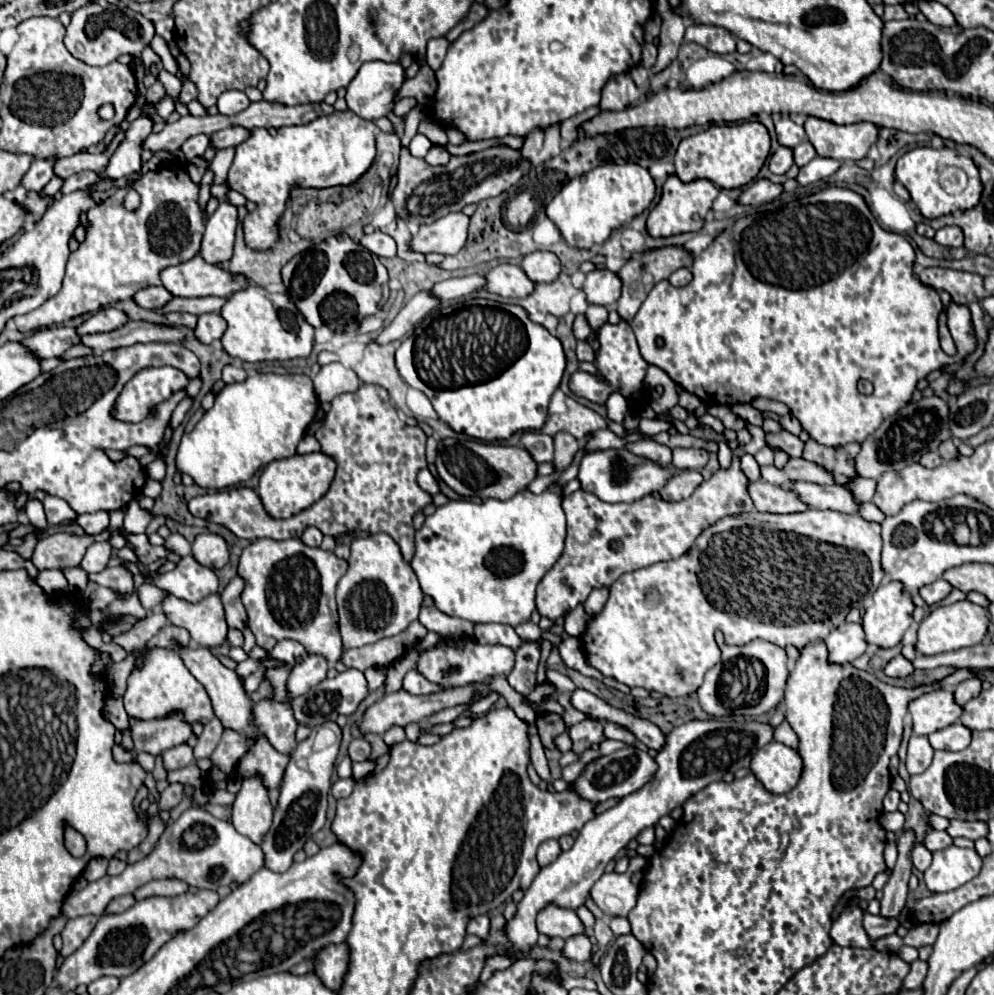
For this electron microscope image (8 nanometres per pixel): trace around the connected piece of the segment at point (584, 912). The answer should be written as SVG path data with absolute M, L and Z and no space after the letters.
M582 905L582 907L578 907L578 909L576 909L576 915L578 915L578 917L580 917L580 921L584 923L586 931L588 931L588 933L592 933L592 925L594 925L594 921L596 921L596 919L594 919L594 915L592 915L592 911L590 911L586 905Z

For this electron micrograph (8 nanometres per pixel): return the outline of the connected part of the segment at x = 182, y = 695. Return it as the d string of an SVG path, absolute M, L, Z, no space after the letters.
M160 647L150 651L148 661L144 663L144 671L132 671L132 675L128 677L124 707L128 715L136 719L156 719L156 717L168 715L170 711L184 713L184 719L190 723L196 723L196 721L208 723L214 717L212 705L204 687L192 677L184 661L180 661L180 655L176 651L168 651Z

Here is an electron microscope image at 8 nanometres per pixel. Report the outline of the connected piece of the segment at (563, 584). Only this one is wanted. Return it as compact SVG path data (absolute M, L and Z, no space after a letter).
M748 425L750 433L752 433L752 443L740 447L734 451L734 459L732 465L728 469L720 469L718 473L714 473L708 481L704 481L688 499L678 501L678 503L670 503L664 501L660 495L648 495L640 501L634 503L604 503L600 501L596 495L592 493L584 493L582 489L564 497L564 513L566 513L566 521L568 521L568 535L566 535L566 545L564 551L560 555L560 559L556 561L556 565L544 575L544 579L538 585L536 591L536 609L542 617L548 619L558 619L558 617L566 617L570 611L576 609L578 603L584 603L590 595L592 589L600 589L600 587L610 587L620 575L648 567L652 563L658 561L668 561L668 559L676 559L680 555L684 555L696 541L696 537L708 529L710 525L714 525L716 521L720 521L722 517L728 515L740 515L740 513L748 513L754 509L754 503L748 495L748 477L744 475L744 471L740 469L740 459L750 453L754 455L766 446L765 436L760 427Z

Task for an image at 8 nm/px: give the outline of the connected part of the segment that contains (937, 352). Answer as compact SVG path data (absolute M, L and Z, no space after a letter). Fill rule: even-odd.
M830 187L824 189L820 193L814 193L806 199L798 199L792 201L788 205L784 205L782 209L776 211L766 211L766 213L756 213L750 217L740 219L738 223L746 223L742 225L742 231L732 231L734 241L738 241L738 253L734 257L734 273L732 273L732 281L730 275L712 275L708 271L692 271L694 279L690 285L678 289L672 287L670 281L660 281L654 285L654 289L648 293L646 301L642 303L642 307L638 309L636 317L632 319L632 331L636 335L638 347L642 357L650 363L660 367L662 371L666 371L670 375L670 379L674 383L678 383L682 389L694 393L702 403L708 405L736 405L736 403L750 403L754 397L766 397L766 399L774 399L774 401L782 401L784 405L790 407L792 415L802 423L802 427L810 433L812 439L816 439L822 445L828 447L838 447L838 445L846 445L850 441L864 441L870 433L874 433L880 423L888 417L892 417L892 413L898 413L912 397L916 383L920 379L924 379L928 373L940 369L942 365L952 365L962 361L968 353L972 353L976 339L972 335L972 321L970 321L970 311L964 305L956 305L950 303L948 307L948 329L950 335L956 343L956 355L946 355L940 347L940 337L938 337L938 315L942 311L942 303L940 297L934 289L922 285L916 275L912 275L912 263L914 263L914 247L910 245L910 241L904 235L898 233L888 233L884 231L870 207L866 205L864 197L850 191L850 189L840 189L840 187ZM822 239L836 239L836 259L832 261L830 255L826 251L822 251L820 241ZM662 337L664 345L658 347L656 339ZM860 379L868 379L874 385L874 393L872 395L860 395L856 389L856 383Z

